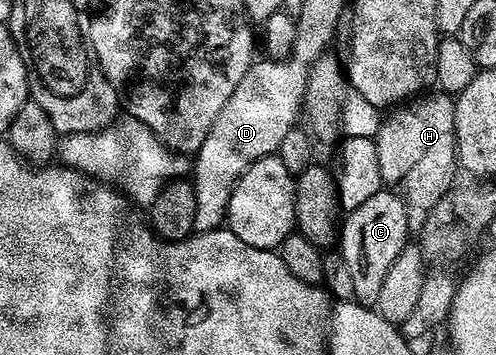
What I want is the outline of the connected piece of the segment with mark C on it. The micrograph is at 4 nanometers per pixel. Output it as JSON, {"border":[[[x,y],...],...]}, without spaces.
{"border":[[[396,190],[377,191],[375,197],[363,201],[359,209],[348,212],[339,227],[339,254],[347,261],[347,269],[351,272],[353,299],[367,308],[372,308],[379,301],[379,293],[391,265],[395,264],[411,239],[404,198],[393,191]]]}

